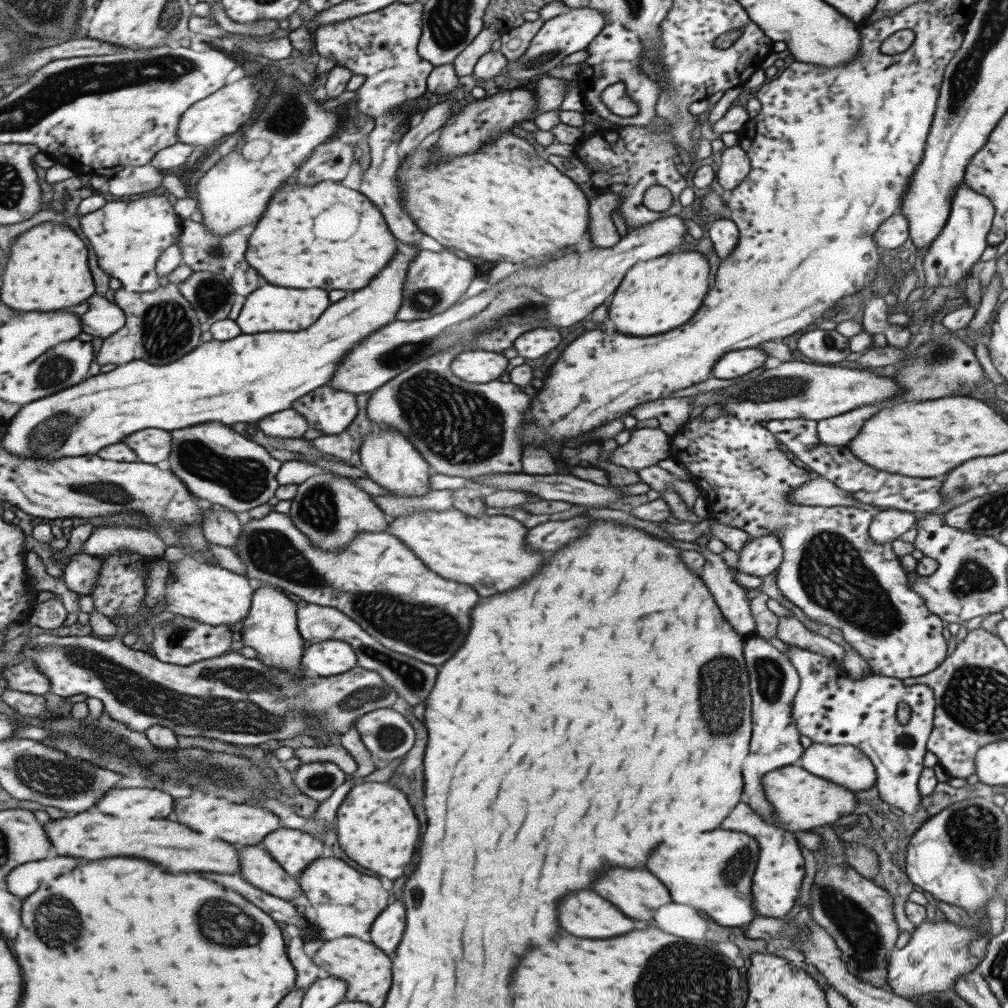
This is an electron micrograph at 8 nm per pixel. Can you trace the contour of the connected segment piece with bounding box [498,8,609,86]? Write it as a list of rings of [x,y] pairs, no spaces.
[[[573,8],[567,9],[559,16],[547,20],[535,32],[533,38],[528,42],[527,48],[515,60],[507,61],[500,72],[498,84],[500,86],[510,85],[516,79],[519,81],[528,78],[543,76],[549,69],[560,64],[570,54],[583,50],[599,34],[603,26],[607,26],[603,13],[593,9]]]

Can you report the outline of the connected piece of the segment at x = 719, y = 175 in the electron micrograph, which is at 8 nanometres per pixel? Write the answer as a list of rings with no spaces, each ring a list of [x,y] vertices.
[[[738,145],[723,148],[719,156],[719,166],[714,170],[713,184],[730,191],[747,176],[749,169],[749,159]]]

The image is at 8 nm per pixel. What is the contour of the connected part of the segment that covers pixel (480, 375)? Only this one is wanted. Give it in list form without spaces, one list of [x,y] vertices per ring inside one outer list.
[[[473,350],[460,352],[451,360],[451,375],[471,384],[484,384],[496,380],[505,370],[507,359],[501,352]]]

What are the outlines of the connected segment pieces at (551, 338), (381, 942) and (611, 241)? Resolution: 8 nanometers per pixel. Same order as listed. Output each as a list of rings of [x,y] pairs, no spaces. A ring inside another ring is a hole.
[[[537,327],[517,336],[512,348],[517,353],[516,356],[533,360],[533,358],[539,358],[539,356],[543,356],[543,354],[555,348],[559,344],[560,339],[561,336],[556,331],[556,328]]]
[[[391,900],[371,923],[369,940],[381,952],[391,956],[404,931],[405,907],[401,900]]]
[[[613,192],[587,195],[589,200],[589,218],[591,218],[591,228],[589,234],[593,246],[600,248],[610,248],[619,241],[619,236],[613,222],[611,221],[611,211],[620,207],[622,196]]]

